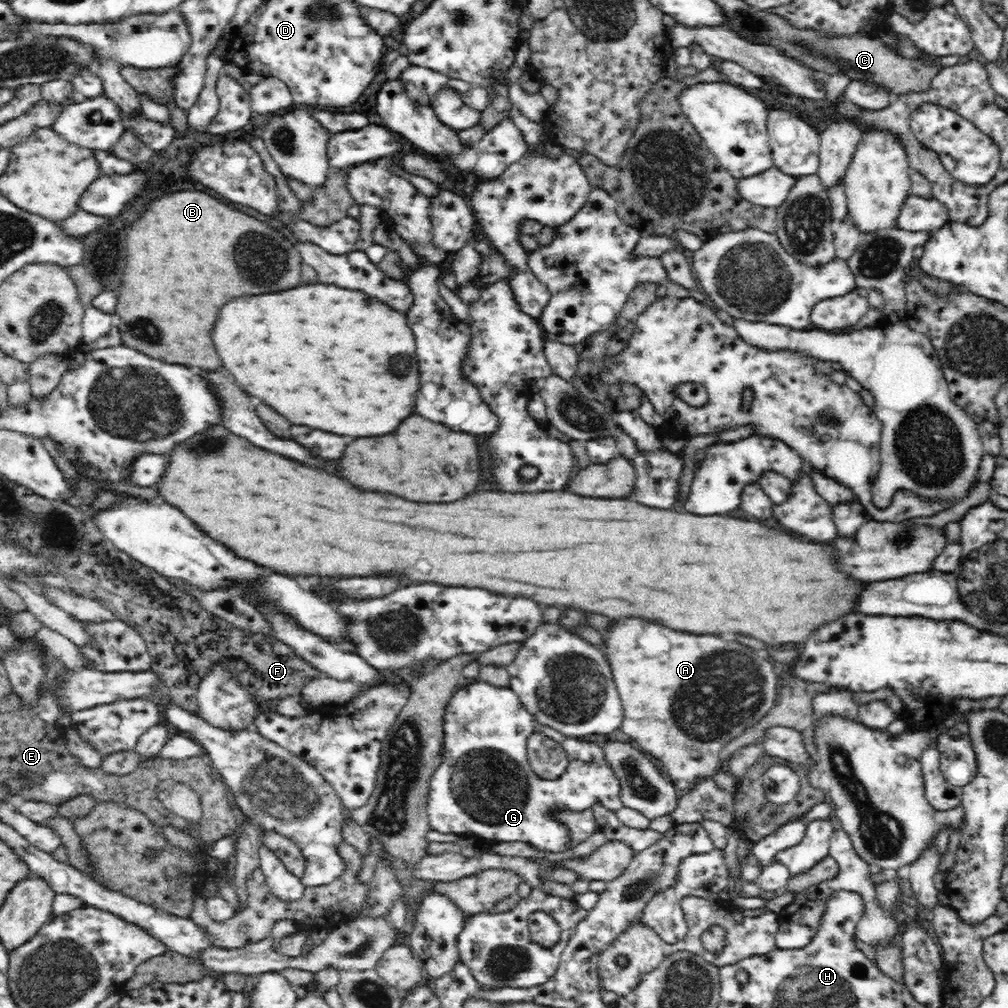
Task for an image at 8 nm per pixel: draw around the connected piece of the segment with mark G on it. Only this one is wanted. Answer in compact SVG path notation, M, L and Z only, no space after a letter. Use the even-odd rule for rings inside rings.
M471 680L469 682L463 681L461 687L450 697L447 709L444 710L443 732L444 752L442 752L442 756L439 757L442 758L442 762L440 762L440 766L438 766L438 769L434 772L432 780L430 780L430 792L428 793L427 813L429 825L432 830L437 830L442 834L457 834L460 835L460 837L466 837L467 839L475 838L484 841L491 840L494 841L495 844L521 841L533 846L538 852L552 852L552 854L558 854L558 852L564 852L575 846L572 846L571 838L568 836L569 828L565 824L562 824L562 822L552 819L552 815L548 813L548 810L550 810L552 806L555 806L555 808L568 808L570 810L575 810L576 812L586 810L586 808L591 809L592 805L596 802L610 810L614 810L615 812L623 807L623 802L620 800L620 782L609 768L604 757L603 748L600 748L598 744L592 744L592 742L580 742L580 740L576 740L576 738L568 738L568 736L562 735L562 733L552 729L550 726L545 726L543 723L540 723L540 720L536 719L536 716L532 715L531 711L528 711L527 708L524 707L519 694L516 694L516 691L512 690L510 686L496 687L488 684L488 682L478 680ZM532 734L544 734L545 736L548 736L551 740L558 742L566 752L569 760L568 768L566 772L564 772L559 778L556 778L556 780L543 780L534 773L534 770L532 770L527 754L528 738L530 738Z

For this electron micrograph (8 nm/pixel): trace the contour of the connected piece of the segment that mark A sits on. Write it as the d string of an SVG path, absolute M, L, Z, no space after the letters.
M628 618L608 628L604 646L624 706L620 730L658 762L680 793L694 789L698 780L716 775L722 768L719 755L724 746L762 720L777 700L778 677L772 664L760 658L758 650L752 654L748 646L738 642L726 642L710 634L692 636L642 618Z

